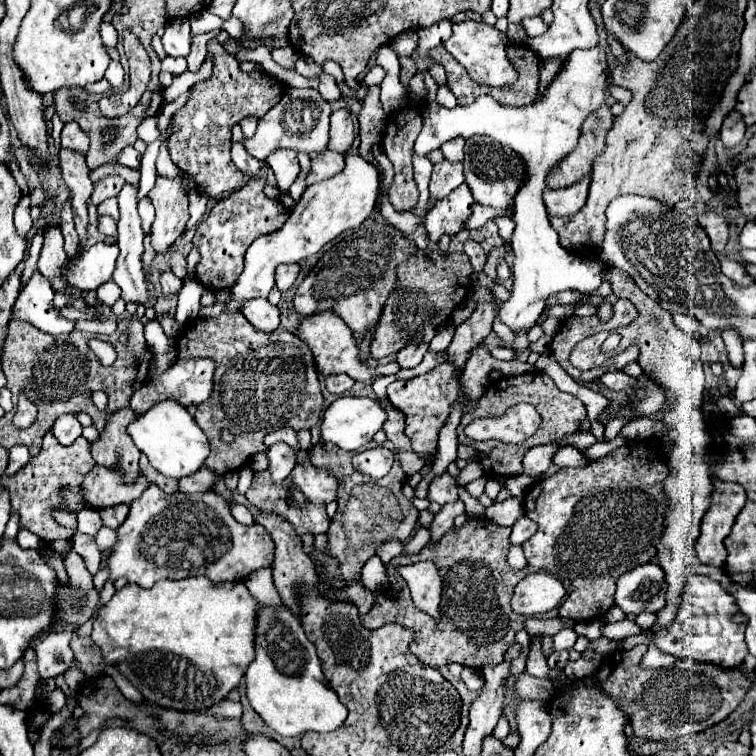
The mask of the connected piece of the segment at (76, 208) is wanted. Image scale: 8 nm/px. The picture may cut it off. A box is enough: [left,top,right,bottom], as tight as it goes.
[61,150,93,244]

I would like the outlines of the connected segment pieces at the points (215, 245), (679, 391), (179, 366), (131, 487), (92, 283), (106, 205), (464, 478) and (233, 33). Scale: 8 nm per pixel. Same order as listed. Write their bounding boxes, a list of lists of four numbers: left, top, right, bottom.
[[193,180,289,292],[569,268,733,632],[131,358,215,414],[81,464,147,508],[69,244,119,292],[97,198,119,220],[457,462,483,486],[223,16,243,38]]

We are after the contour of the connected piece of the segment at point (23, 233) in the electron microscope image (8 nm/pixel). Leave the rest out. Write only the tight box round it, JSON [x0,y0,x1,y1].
[14,195,33,238]

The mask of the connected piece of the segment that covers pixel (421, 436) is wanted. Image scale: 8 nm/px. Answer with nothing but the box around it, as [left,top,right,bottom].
[387,362,463,474]

